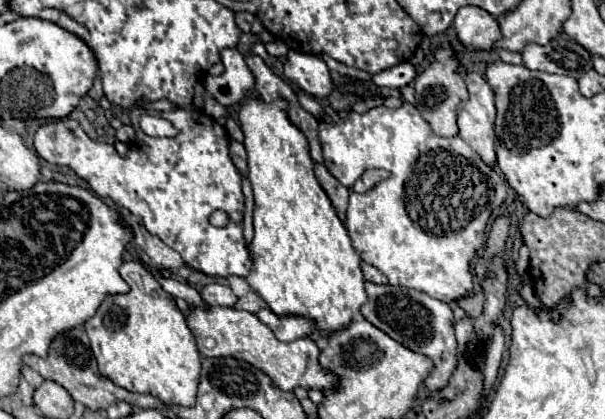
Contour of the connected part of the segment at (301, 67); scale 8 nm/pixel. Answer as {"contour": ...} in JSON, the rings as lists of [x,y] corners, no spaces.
{"contour":[[[289,53],[289,61],[285,63],[285,77],[295,83],[297,87],[301,87],[305,93],[313,95],[313,97],[327,97],[333,89],[333,83],[331,83],[331,73],[329,73],[329,67],[315,55],[303,55],[303,53]]]}

